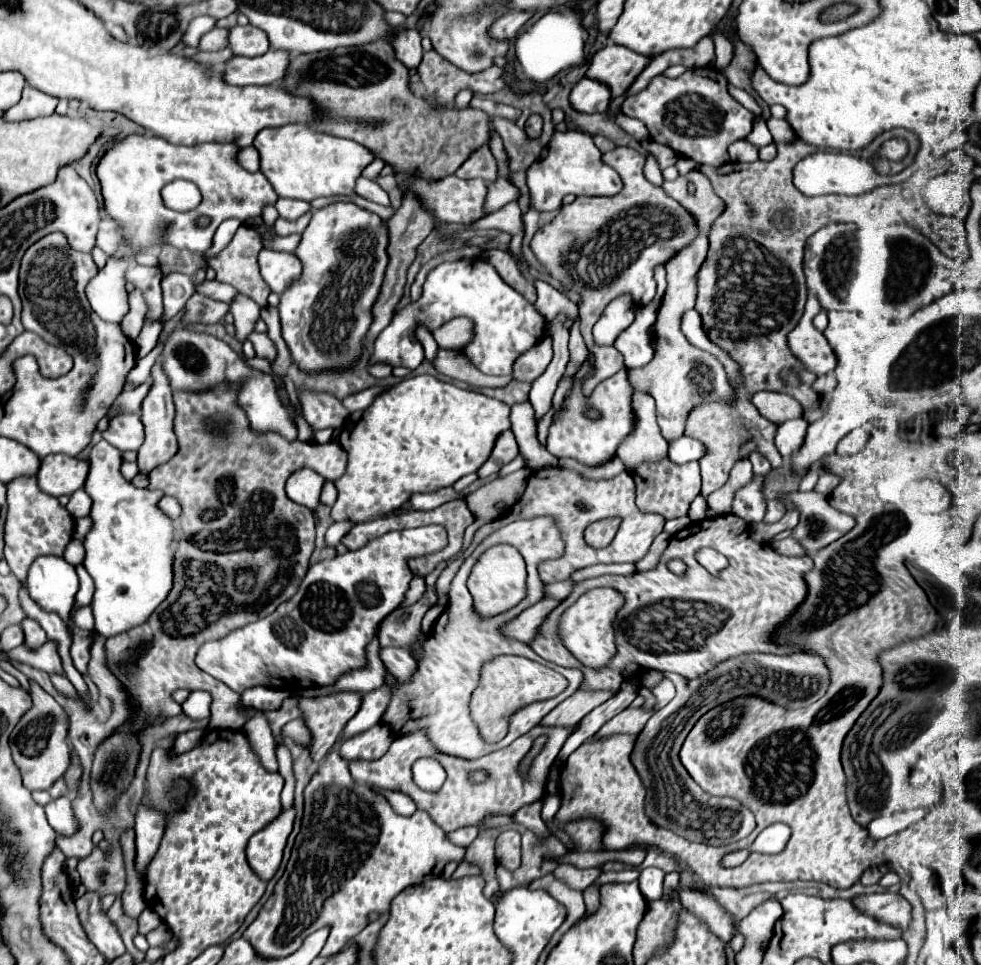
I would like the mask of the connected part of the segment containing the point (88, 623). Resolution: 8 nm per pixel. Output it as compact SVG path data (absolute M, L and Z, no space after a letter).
M82 607L78 611L74 611L74 623L80 627L80 629L94 629L94 617L92 617L92 611L90 607Z

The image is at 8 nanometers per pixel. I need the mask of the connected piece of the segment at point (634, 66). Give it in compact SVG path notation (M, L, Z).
M608 43L592 57L586 77L602 79L602 83L614 91L612 97L618 97L636 81L650 61L652 57L640 55L618 43Z

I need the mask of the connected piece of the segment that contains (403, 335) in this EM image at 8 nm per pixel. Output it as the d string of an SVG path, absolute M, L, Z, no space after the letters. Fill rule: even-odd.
M470 257L470 259L460 259L460 261L450 261L450 263L440 263L428 273L428 279L424 281L424 289L428 289L428 295L422 295L418 301L406 305L404 309L396 311L390 325L378 335L374 343L374 355L372 359L378 363L388 363L388 365L402 365L408 369L416 369L424 359L424 349L422 343L416 339L416 327L424 325L430 331L432 327L440 327L448 323L454 317L468 317L474 323L474 339L462 349L466 359L482 373L486 375L512 375L512 365L514 361L526 353L530 347L538 343L538 337L544 339L544 329L546 329L546 319L530 305L520 293L516 293L510 285L502 281L494 265L490 265L484 257Z

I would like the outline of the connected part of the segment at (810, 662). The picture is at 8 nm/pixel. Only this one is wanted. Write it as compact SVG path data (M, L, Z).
M796 653L786 657L740 655L734 659L728 659L726 663L720 663L718 667L714 667L714 671L708 671L706 675L702 675L702 679L688 681L688 679L682 679L682 675L674 675L674 673L670 673L670 679L674 679L674 685L676 685L676 697L666 707L658 711L628 707L616 717L612 717L606 725L602 725L602 729L596 733L596 739L604 739L610 735L624 735L624 733L638 735L642 731L636 737L636 745L630 759L644 783L652 783L658 779L658 785L644 785L646 789L644 811L652 823L664 829L672 829L674 833L680 833L682 837L698 843L710 843L710 845L736 843L754 831L756 821L752 811L742 807L736 799L706 795L700 789L700 785L696 785L696 781L682 767L678 759L678 751L688 731L704 713L736 697L754 695L786 709L802 709L818 701L830 685L830 671L826 667L826 661L820 655L806 655L806 653Z

